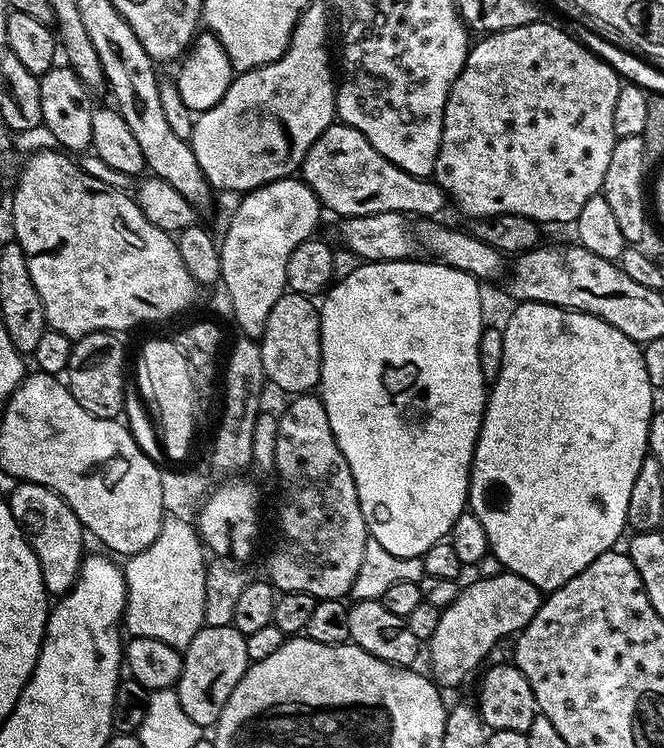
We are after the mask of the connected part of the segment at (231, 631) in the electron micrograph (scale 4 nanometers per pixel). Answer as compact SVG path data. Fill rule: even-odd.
M231 624L207 625L194 634L182 655L182 674L174 689L178 702L182 702L182 710L186 710L186 718L190 718L190 722L202 730L211 729L218 722L226 702L230 702L230 694L234 694L238 682L242 682L249 670L246 636Z

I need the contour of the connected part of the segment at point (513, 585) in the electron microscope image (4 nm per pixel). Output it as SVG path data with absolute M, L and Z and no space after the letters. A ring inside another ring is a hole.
M500 570L489 580L476 580L459 589L452 604L438 618L431 640L426 644L426 660L432 663L431 675L441 689L456 688L488 655L499 640L515 637L538 614L542 603L540 589L526 578ZM436 675L436 676L435 676Z

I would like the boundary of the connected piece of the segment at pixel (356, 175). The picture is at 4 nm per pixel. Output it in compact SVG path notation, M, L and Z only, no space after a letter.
M333 122L316 139L314 146L310 146L302 165L302 179L310 186L310 190L314 190L321 205L327 211L329 208L330 211L337 212L337 217L340 218L379 212L402 212L412 218L436 218L446 205L445 194L435 179L406 174L406 170L394 166L394 162L382 158L382 154L378 154L378 150L374 150L374 146L370 146L362 134L358 134L358 130L339 122Z

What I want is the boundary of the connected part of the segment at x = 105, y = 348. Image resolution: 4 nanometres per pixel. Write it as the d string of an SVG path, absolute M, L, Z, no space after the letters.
M91 332L79 337L73 343L66 373L66 383L68 389L74 394L74 398L78 398L78 406L82 406L82 410L90 410L90 414L94 414L94 418L114 420L124 411L126 377L124 377L124 344L120 340L123 339L115 332Z

